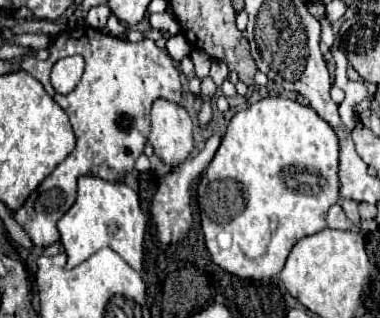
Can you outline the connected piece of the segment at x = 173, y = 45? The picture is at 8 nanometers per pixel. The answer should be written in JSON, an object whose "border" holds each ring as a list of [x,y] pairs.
{"border":[[[174,35],[174,37],[170,37],[168,43],[166,43],[166,51],[168,51],[168,55],[170,55],[174,61],[182,61],[184,57],[190,55],[192,45],[186,41],[184,35]]]}

